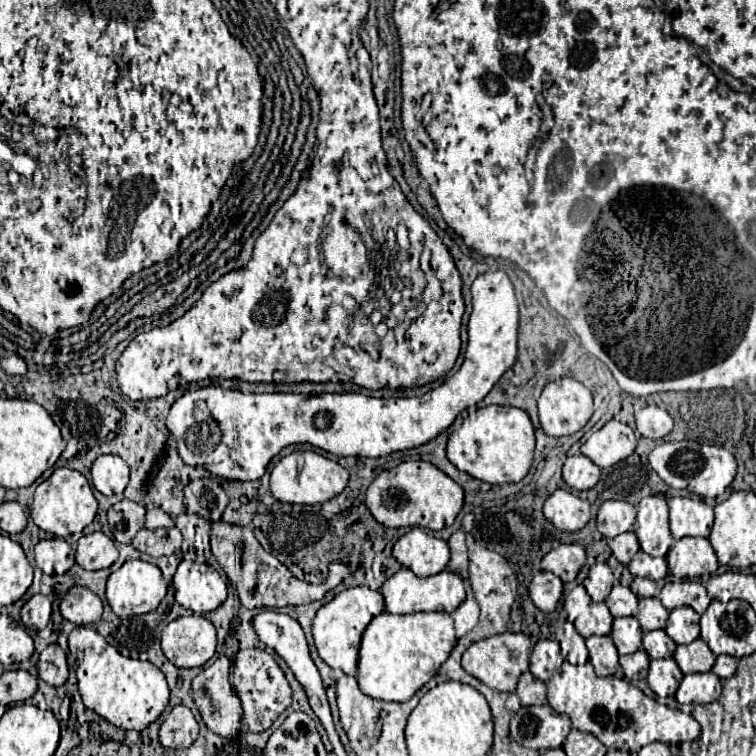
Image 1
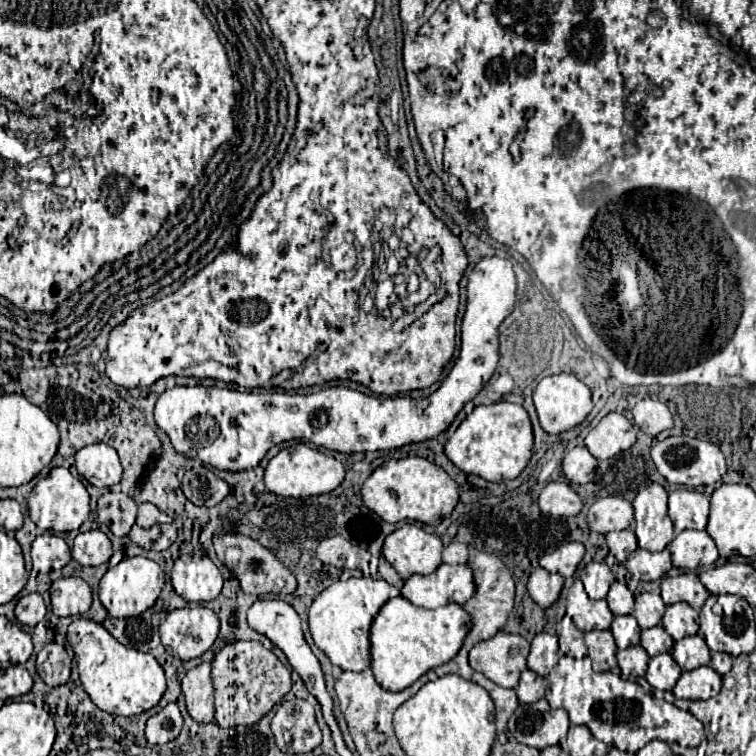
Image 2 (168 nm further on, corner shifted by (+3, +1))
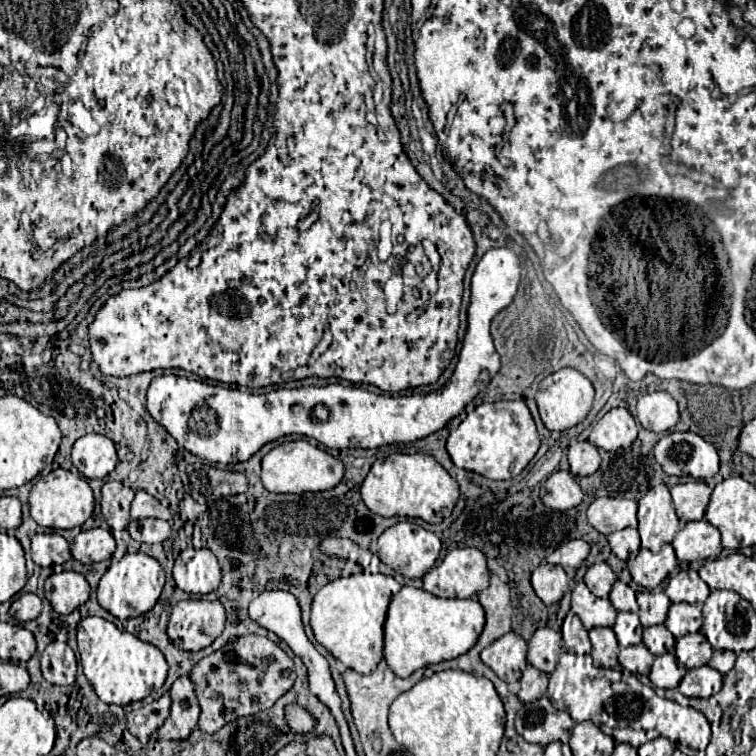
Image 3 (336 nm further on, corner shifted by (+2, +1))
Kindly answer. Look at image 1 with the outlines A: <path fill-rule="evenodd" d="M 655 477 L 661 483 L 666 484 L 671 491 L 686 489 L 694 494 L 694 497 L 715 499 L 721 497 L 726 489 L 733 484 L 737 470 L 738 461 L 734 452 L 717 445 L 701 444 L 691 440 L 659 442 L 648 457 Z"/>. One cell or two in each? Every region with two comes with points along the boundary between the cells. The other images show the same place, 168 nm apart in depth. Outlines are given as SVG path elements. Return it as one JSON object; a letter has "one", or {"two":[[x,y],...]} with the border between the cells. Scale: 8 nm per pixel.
{"A":"one"}

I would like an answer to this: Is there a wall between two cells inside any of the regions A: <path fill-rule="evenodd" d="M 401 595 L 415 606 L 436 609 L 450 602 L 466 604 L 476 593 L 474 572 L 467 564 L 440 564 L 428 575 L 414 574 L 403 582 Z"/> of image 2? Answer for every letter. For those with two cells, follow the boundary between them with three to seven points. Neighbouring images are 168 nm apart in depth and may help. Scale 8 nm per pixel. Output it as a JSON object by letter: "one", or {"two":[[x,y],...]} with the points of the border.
{"A":"one"}

